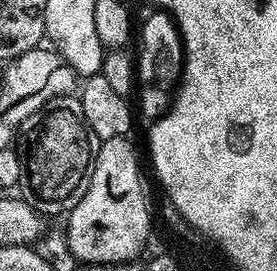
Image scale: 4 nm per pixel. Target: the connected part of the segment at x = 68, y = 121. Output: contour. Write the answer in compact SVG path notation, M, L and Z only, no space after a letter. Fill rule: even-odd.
M78 96L55 97L33 111L19 129L17 148L23 168L21 196L24 201L44 215L66 215L81 203L81 195L89 191L97 141L91 135L89 123L85 123L85 111L81 111Z

